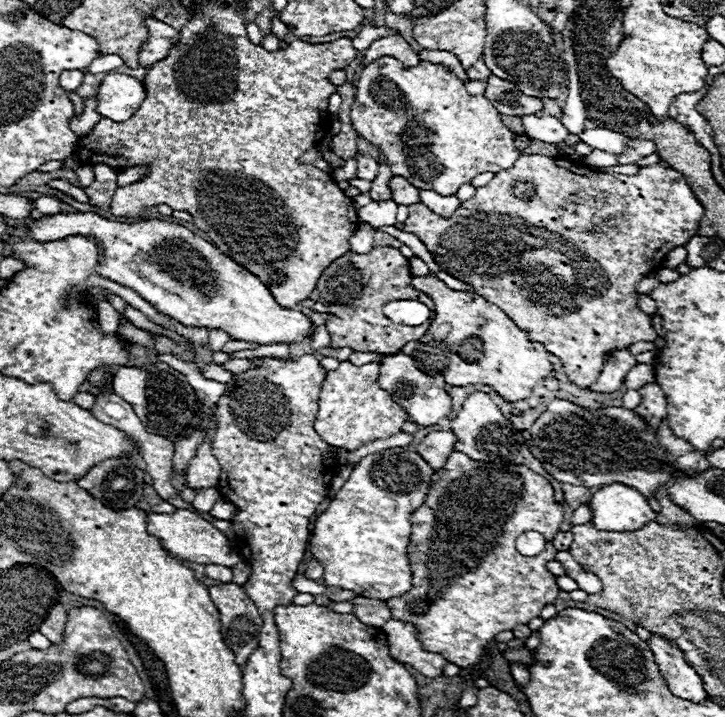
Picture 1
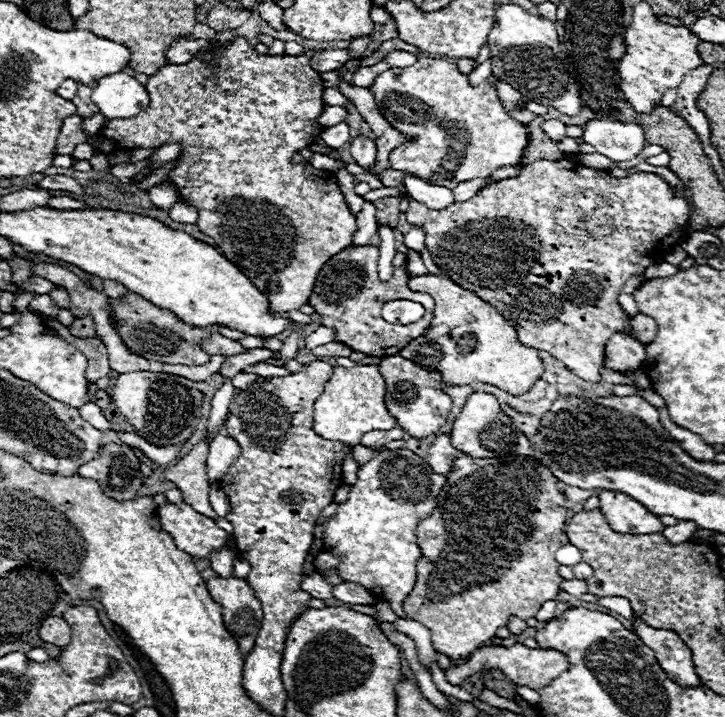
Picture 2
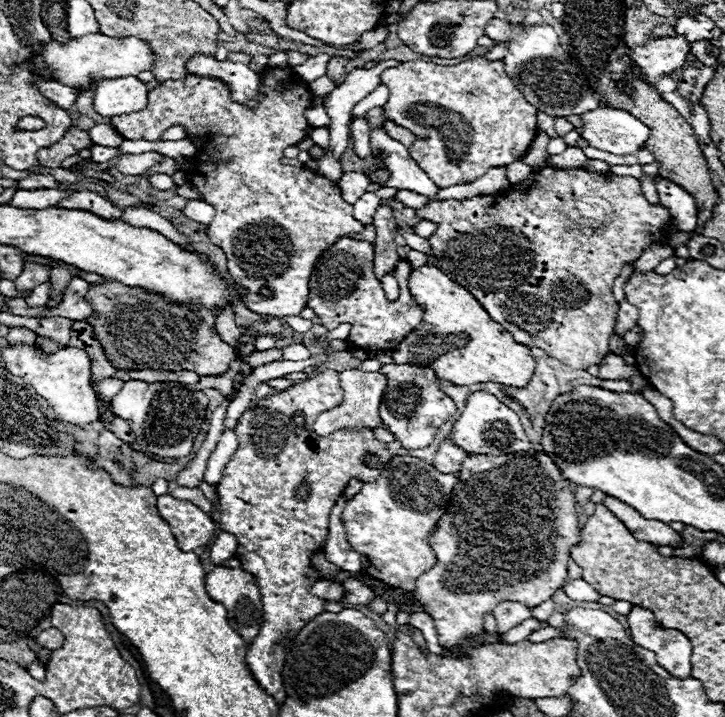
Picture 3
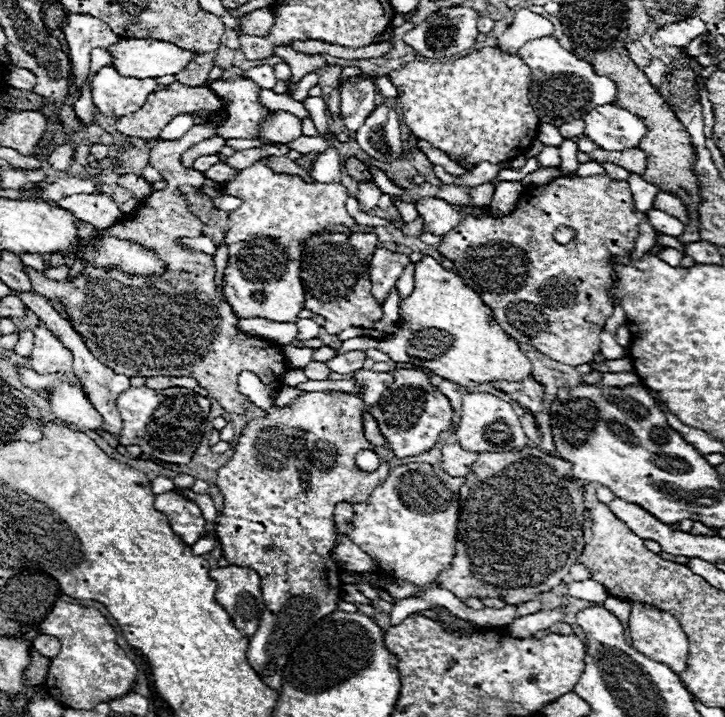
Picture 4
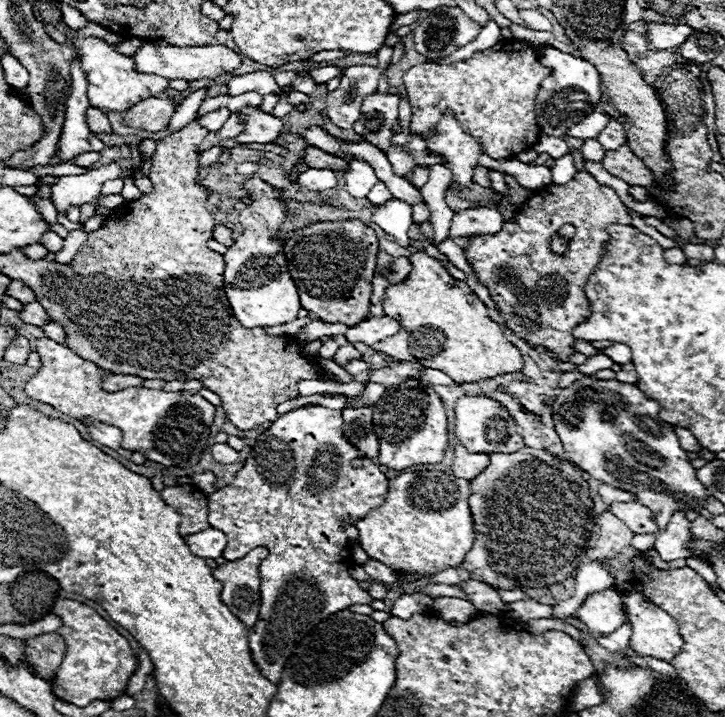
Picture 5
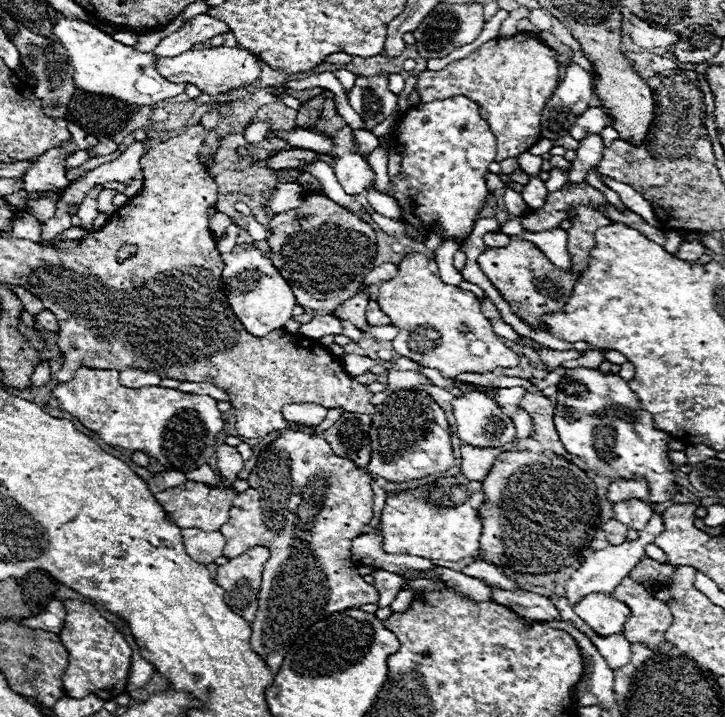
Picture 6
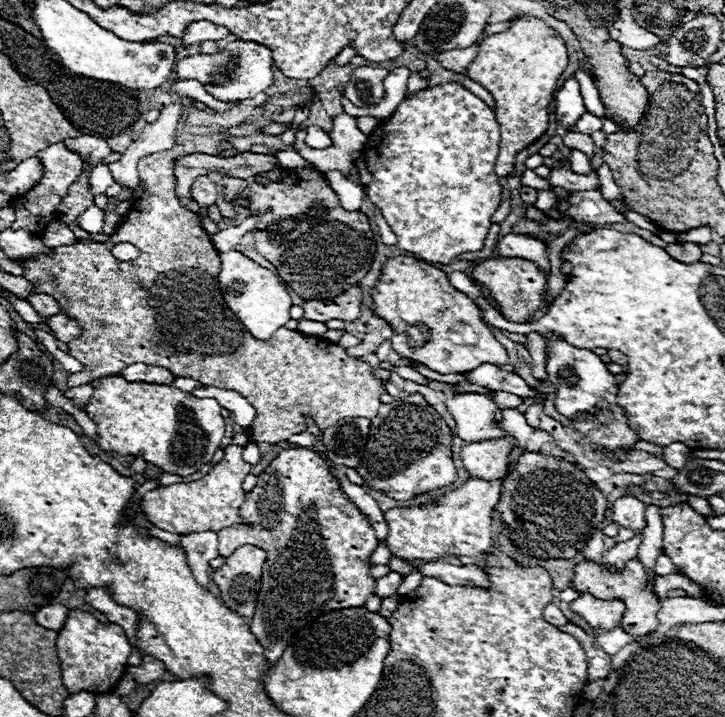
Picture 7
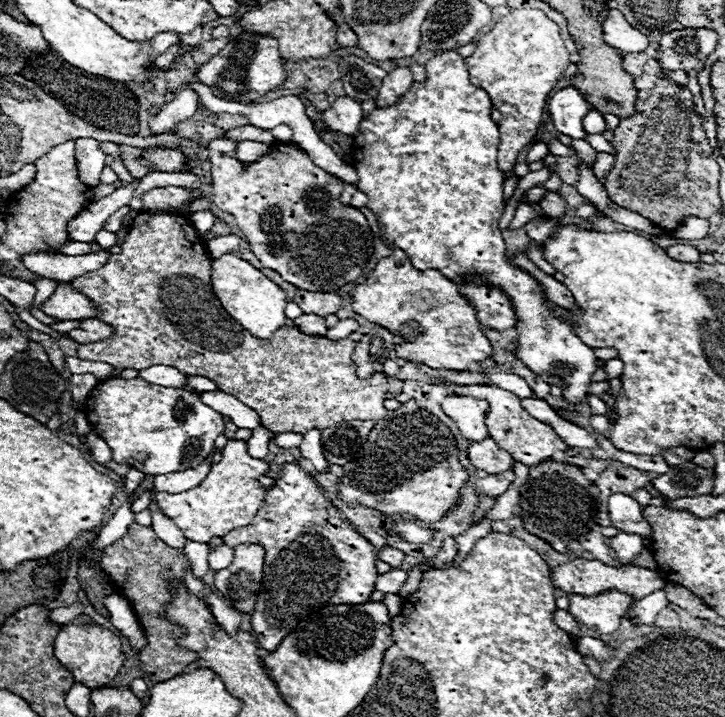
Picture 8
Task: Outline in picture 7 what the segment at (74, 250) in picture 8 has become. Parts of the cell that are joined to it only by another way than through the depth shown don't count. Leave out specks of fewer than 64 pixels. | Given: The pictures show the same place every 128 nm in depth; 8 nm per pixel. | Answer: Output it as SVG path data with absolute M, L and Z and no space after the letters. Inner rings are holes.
M62 220L52 222L52 226L48 226L48 230L44 232L42 238L44 246L48 248L58 248L58 246L74 246L78 240L74 236L74 232L68 228L68 224L64 224Z

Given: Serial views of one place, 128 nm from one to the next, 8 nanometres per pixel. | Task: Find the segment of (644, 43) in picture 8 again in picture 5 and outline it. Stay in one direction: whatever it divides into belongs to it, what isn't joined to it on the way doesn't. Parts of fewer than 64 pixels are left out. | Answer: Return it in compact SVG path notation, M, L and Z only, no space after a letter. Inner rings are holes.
M654 22L646 24L646 38L656 50L670 50L670 48L674 50L674 48L682 46L692 32L694 30L686 24L680 24L680 26L654 24Z

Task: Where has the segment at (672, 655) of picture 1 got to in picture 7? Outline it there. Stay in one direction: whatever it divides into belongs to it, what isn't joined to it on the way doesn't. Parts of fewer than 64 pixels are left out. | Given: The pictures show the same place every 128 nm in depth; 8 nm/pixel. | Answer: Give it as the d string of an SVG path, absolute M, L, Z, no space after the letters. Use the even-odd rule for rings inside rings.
M584 560L584 562L578 562L574 568L572 588L576 588L582 594L586 592L586 594L592 594L602 600L622 600L626 604L626 612L624 612L624 620L622 620L624 632L628 632L632 636L642 636L642 634L648 634L650 630L656 630L660 626L660 622L656 620L656 610L660 608L660 602L654 598L652 584L648 578L650 576L648 576L644 564L638 560L626 562L622 572L610 570L594 560Z

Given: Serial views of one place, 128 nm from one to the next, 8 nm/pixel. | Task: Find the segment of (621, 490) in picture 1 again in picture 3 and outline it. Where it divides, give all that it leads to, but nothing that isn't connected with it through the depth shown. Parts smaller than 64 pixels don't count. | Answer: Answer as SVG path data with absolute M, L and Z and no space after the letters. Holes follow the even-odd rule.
M608 496L604 500L604 506L608 506L608 510L612 510L612 514L616 514L616 518L620 518L620 522L624 522L624 526L640 540L646 540L656 546L672 546L672 548L680 548L684 544L680 532L672 530L668 524L660 520L646 520L644 516L640 516L638 510L620 502L618 498Z

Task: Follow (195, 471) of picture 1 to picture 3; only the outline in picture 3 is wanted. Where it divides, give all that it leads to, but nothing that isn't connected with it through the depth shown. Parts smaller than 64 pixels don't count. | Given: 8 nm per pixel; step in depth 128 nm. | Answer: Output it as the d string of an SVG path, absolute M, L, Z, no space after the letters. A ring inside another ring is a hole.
M303 344L290 345L281 350L285 360L299 361L311 356L310 351Z

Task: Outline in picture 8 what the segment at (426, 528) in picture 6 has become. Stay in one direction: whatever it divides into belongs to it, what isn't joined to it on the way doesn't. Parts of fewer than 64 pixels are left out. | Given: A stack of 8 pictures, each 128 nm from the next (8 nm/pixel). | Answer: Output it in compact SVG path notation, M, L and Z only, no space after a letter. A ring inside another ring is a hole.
M506 470L504 474L486 474L484 478L476 480L476 488L480 490L480 494L492 494L492 496L500 496L508 490L508 486L514 482L514 472ZM404 522L404 524L396 524L400 536L406 540L406 542L418 542L418 544L426 544L432 540L432 532L430 530L422 530L418 528L416 524L412 522Z

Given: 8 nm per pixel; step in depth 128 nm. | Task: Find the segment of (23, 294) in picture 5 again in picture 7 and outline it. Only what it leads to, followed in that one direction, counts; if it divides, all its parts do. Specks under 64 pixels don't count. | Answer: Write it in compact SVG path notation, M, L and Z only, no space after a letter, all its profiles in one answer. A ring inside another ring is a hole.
M32 294L32 296L28 298L28 302L30 302L30 304L34 306L34 310L36 310L40 316L44 316L44 318L50 318L50 316L62 312L60 304L58 304L52 296L48 296L48 294Z

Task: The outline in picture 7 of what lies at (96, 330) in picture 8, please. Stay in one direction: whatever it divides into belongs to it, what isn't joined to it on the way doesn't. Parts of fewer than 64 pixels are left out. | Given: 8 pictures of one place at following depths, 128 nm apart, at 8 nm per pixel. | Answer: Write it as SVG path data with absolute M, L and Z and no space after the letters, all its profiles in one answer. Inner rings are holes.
M64 314L48 318L48 326L52 328L54 336L58 340L62 340L64 344L72 342L74 338L78 338L82 334L82 326L76 320L72 320L72 318L64 318Z

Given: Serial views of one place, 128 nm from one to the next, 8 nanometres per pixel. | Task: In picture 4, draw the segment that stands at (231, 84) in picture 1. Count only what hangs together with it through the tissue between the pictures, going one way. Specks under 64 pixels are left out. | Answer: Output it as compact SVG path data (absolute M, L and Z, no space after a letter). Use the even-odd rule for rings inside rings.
M174 82L170 84L166 90L160 90L156 94L150 94L148 100L144 102L144 106L136 112L136 114L126 114L124 118L118 118L116 122L116 128L118 132L126 134L126 136L136 136L136 138L158 138L160 130L166 126L166 122L170 122L174 116L178 114L194 114L194 112L208 112L210 116L222 112L222 102L220 98L204 88L204 86L198 86L198 88L192 88L192 86L180 86L180 82ZM272 112L272 118L268 118L260 130L260 140L274 144L286 144L298 136L302 136L302 122L286 112ZM258 160L254 166L246 168L246 170L240 170L240 174L238 174L232 182L222 184L222 190L224 190L226 196L238 196L238 198L242 198L242 206L236 208L236 210L230 214L230 218L228 218L228 232L224 234L224 242L226 242L228 248L230 248L228 266L226 266L226 270L224 270L224 296L226 296L226 302L232 306L234 314L236 314L238 318L266 318L266 320L272 320L272 322L294 322L294 320L298 318L298 312L304 308L304 290L302 290L300 276L298 276L298 274L300 274L300 270L298 270L298 268L300 268L300 258L302 258L302 254L300 254L300 242L302 242L304 238L312 236L312 234L324 232L324 230L326 230L328 226L332 226L332 224L344 224L344 226L354 224L354 218L348 216L346 206L344 206L344 202L346 202L346 198L348 198L346 188L344 188L342 184L320 184L320 182L310 182L310 184L308 184L308 182L300 180L298 176L274 174L274 172L266 166L264 160Z

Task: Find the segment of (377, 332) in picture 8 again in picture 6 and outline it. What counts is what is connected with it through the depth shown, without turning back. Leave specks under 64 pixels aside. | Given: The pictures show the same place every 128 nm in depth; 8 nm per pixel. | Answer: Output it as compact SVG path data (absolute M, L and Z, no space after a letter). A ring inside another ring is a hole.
M376 300L368 302L366 320L368 320L368 326L386 326L386 324L390 324L390 318L380 310L380 306L378 306Z

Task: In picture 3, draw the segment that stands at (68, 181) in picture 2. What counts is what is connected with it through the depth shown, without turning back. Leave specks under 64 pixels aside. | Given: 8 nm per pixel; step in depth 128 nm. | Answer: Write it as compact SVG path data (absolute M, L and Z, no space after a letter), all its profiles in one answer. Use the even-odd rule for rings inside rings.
M32 172L32 174L28 174L26 178L16 180L16 186L18 186L18 188L30 188L30 190L34 190L34 188L52 188L52 186L58 186L58 182L56 182L54 176L50 176L50 174Z

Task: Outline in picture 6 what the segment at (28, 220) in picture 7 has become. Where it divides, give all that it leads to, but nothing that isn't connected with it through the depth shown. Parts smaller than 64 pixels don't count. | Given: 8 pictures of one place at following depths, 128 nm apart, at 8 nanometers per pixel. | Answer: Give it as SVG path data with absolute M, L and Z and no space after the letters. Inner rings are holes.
M78 150L78 152L74 152L74 154L70 154L70 156L66 158L64 166L66 166L66 168L78 168L78 166L82 166L86 160L88 160L86 150Z

